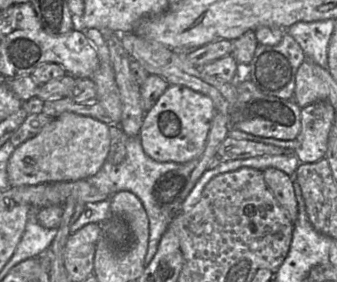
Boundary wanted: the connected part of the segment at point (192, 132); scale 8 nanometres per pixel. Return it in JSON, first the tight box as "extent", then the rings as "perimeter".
{"extent":[139,84,215,164],"perimeter":[[[171,84],[160,96],[156,104],[144,114],[139,137],[145,153],[158,162],[176,162],[184,164],[202,153],[215,116],[213,100],[186,86]]]}

